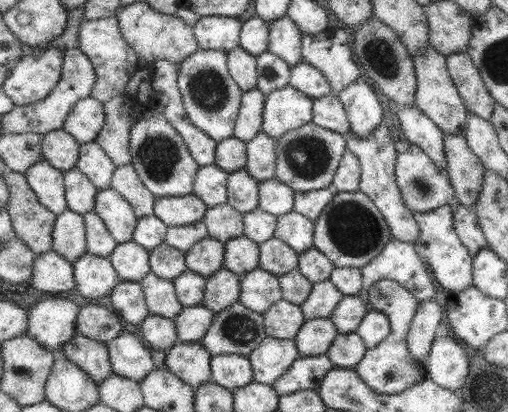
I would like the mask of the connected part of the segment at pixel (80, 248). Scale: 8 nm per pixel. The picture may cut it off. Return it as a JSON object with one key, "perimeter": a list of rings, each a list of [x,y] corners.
{"perimeter":[[[67,208],[65,212],[57,215],[53,250],[72,263],[87,252],[87,226],[83,214]]]}

